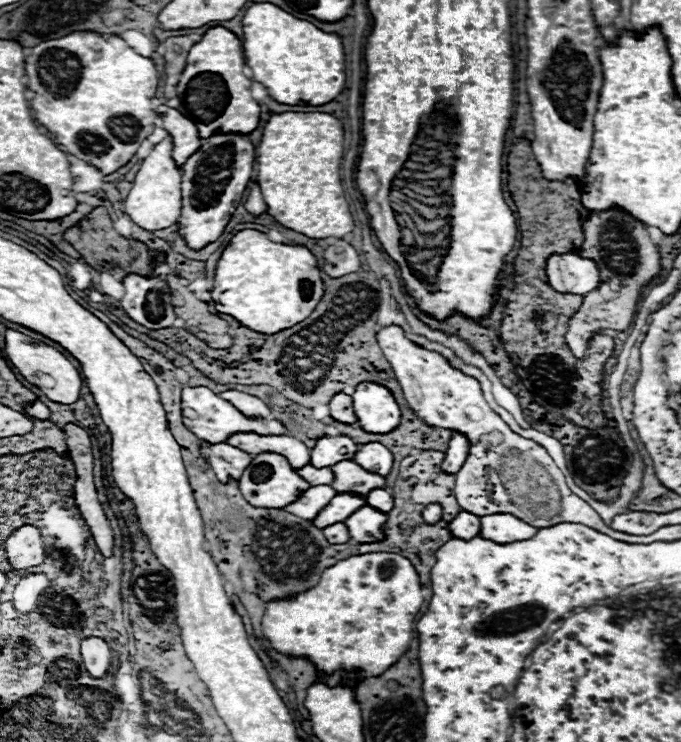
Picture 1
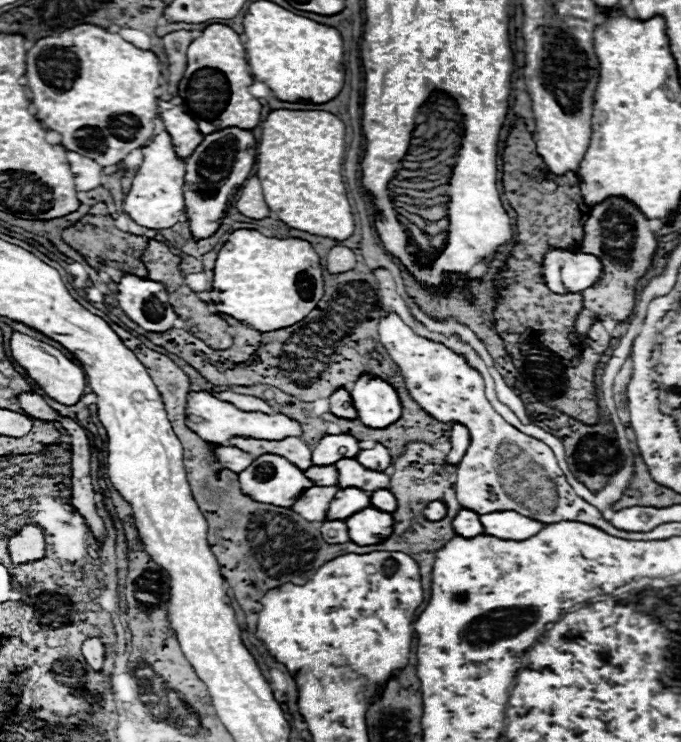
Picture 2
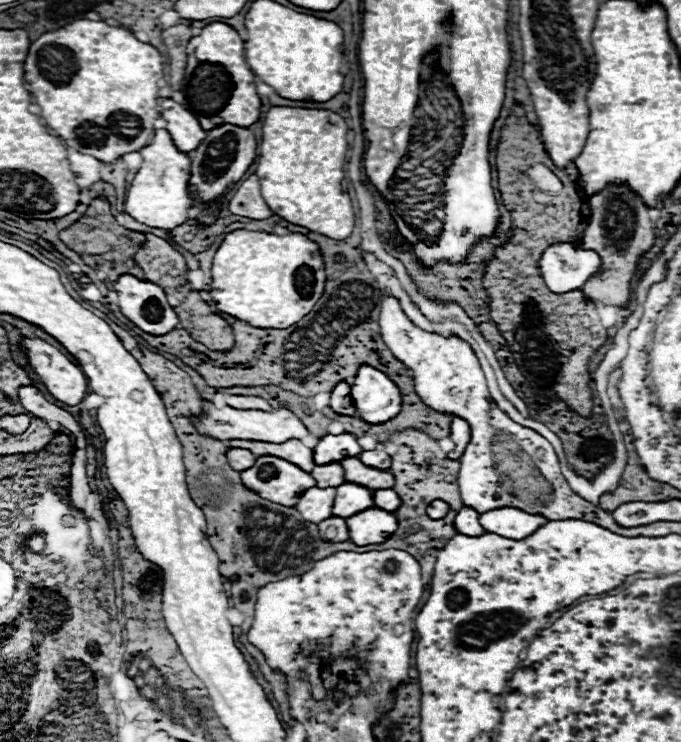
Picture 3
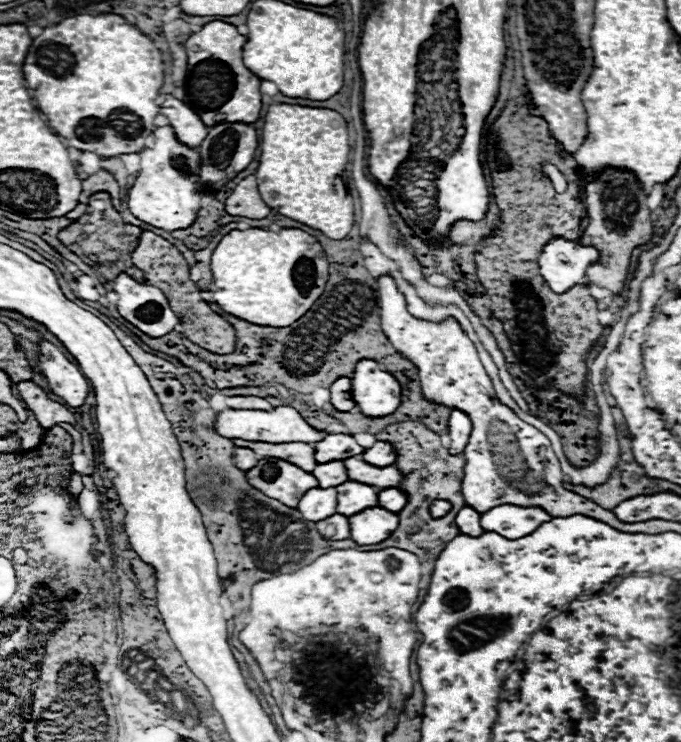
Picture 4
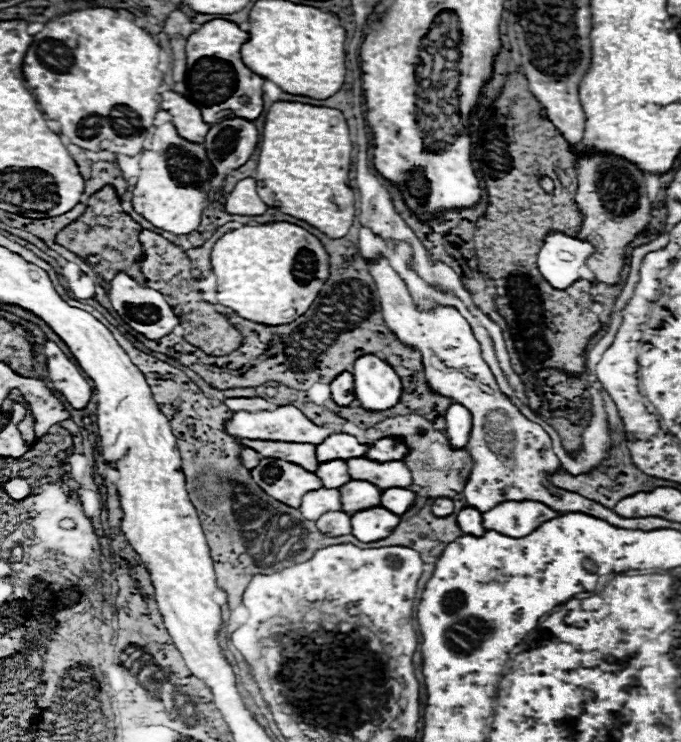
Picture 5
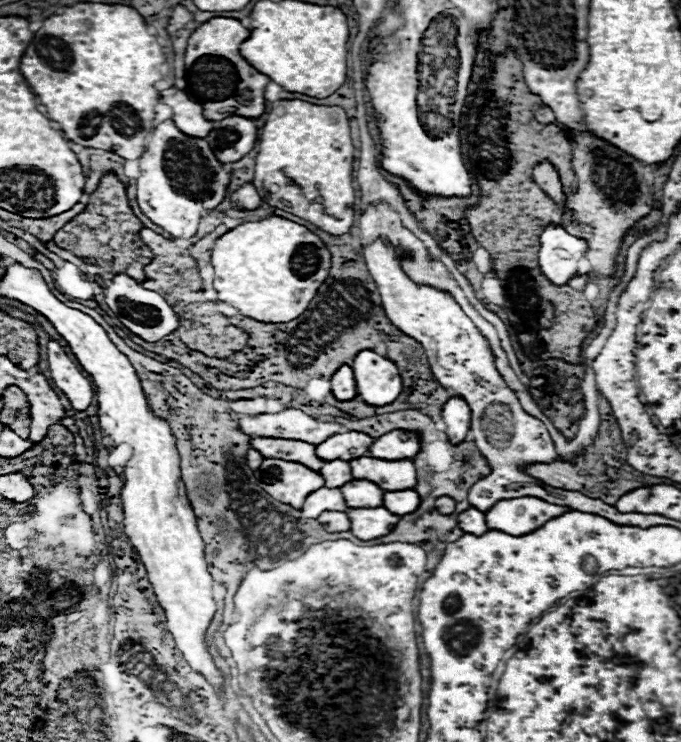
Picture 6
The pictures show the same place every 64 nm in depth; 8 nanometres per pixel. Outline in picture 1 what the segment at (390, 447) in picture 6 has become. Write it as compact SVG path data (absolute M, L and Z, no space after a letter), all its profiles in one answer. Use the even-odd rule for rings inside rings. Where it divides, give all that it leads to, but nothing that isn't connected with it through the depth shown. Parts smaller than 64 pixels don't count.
M370 442L364 444L356 454L354 454L354 462L362 464L362 468L366 468L368 472L378 472L382 476L386 476L392 470L392 454L386 446L382 446L380 442Z

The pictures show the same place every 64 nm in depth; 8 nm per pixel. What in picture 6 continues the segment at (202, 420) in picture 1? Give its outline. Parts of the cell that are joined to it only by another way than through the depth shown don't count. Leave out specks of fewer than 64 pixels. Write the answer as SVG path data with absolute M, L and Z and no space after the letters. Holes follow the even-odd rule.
M288 408L280 414L260 414L260 416L242 416L240 428L252 436L270 436L270 438L288 438L288 440L310 440L310 444L320 444L326 436L342 430L338 422L322 422L304 414L302 410Z

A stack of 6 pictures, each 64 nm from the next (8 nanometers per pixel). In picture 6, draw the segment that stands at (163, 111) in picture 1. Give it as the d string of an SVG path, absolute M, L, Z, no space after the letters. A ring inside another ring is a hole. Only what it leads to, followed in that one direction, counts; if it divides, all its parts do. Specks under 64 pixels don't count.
M174 86L166 88L160 92L160 100L172 108L172 120L184 134L204 138L214 128L214 122L204 118L202 106L196 100L190 100L184 90L178 90Z

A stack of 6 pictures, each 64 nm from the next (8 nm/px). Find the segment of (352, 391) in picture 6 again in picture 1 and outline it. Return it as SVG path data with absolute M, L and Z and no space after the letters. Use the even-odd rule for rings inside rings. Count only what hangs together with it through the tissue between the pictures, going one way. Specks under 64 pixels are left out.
M338 392L338 396L334 396L330 400L330 416L340 420L340 422L346 422L346 424L352 424L356 422L356 416L354 416L354 410L352 410L352 398L344 392Z

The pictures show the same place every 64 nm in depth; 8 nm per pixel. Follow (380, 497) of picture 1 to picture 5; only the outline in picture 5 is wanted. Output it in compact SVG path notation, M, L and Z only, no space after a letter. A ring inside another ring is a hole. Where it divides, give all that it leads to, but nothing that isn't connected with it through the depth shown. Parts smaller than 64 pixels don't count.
M388 488L382 492L380 506L390 508L390 512L402 516L408 508L414 506L414 492L410 492L408 488Z

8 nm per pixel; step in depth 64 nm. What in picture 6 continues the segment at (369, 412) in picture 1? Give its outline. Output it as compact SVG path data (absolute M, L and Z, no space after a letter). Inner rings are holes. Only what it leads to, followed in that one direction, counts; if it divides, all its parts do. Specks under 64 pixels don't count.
M362 350L352 364L358 396L372 406L384 406L398 398L402 392L402 380L398 366L376 354L374 350Z

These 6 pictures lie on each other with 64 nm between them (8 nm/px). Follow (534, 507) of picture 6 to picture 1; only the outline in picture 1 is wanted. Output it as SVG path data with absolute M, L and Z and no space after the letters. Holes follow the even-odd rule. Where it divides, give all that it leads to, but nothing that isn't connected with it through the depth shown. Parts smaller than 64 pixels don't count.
M510 514L482 516L480 522L482 522L480 536L490 538L490 540L500 542L500 544L528 540L538 532L538 528L534 528L530 524L524 524L524 520L518 520L516 516L510 516Z

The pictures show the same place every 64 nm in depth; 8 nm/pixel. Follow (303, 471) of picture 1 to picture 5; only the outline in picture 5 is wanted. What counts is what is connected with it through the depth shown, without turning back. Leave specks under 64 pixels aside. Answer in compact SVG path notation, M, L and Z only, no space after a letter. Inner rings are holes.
M330 460L322 462L316 470L316 476L322 478L324 488L340 488L346 484L346 480L352 480L348 474L348 464L346 460Z

